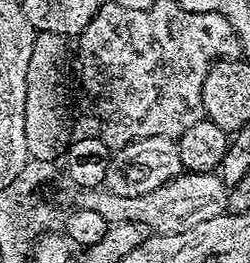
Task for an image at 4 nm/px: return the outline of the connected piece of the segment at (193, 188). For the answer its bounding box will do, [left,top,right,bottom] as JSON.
[76,171,228,234]

